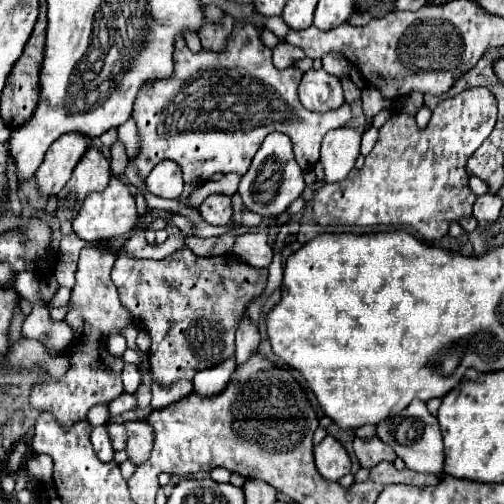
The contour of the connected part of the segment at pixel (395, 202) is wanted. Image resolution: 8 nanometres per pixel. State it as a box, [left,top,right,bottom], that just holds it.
[314,87,496,243]

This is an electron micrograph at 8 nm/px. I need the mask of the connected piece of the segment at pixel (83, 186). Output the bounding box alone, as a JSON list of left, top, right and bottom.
[58,149,110,221]

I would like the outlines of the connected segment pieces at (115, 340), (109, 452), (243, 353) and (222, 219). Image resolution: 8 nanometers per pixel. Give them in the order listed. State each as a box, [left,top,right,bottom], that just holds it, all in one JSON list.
[[108,334,127,358],[90,427,114,463],[236,313,260,365],[198,195,232,225]]

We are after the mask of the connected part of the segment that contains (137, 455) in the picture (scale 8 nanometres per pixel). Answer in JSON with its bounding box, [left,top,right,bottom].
[122,421,152,465]

